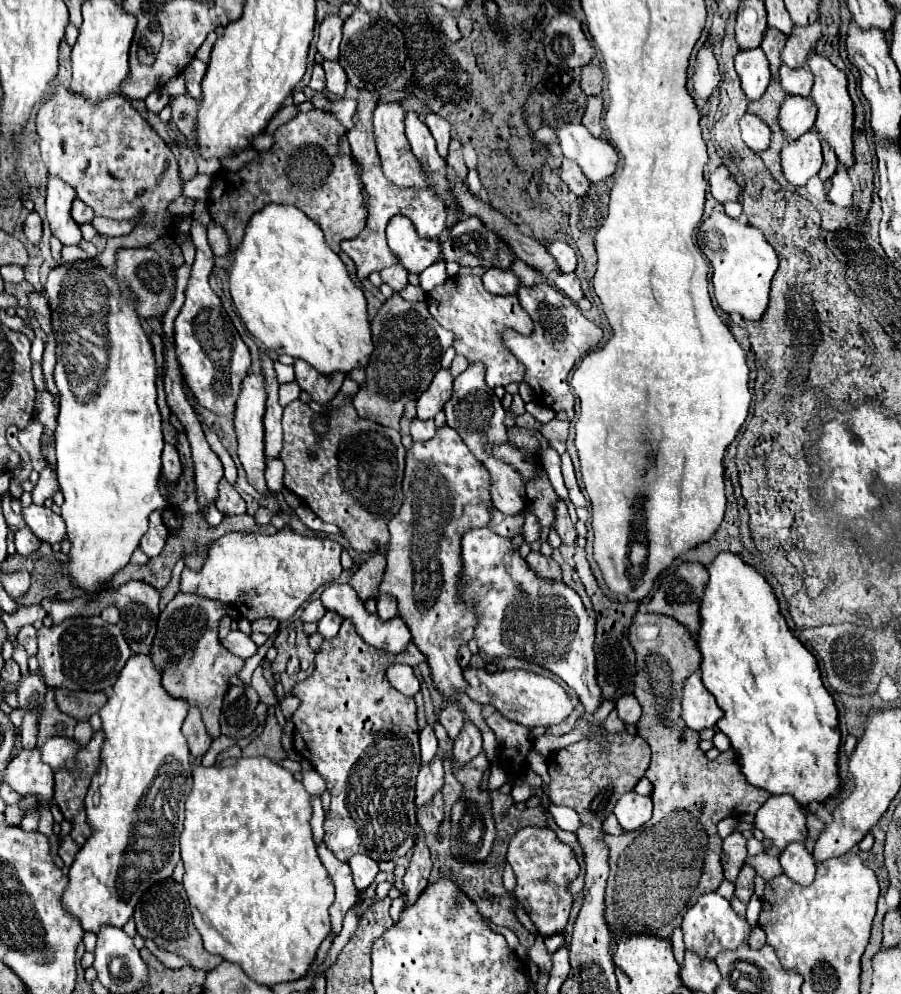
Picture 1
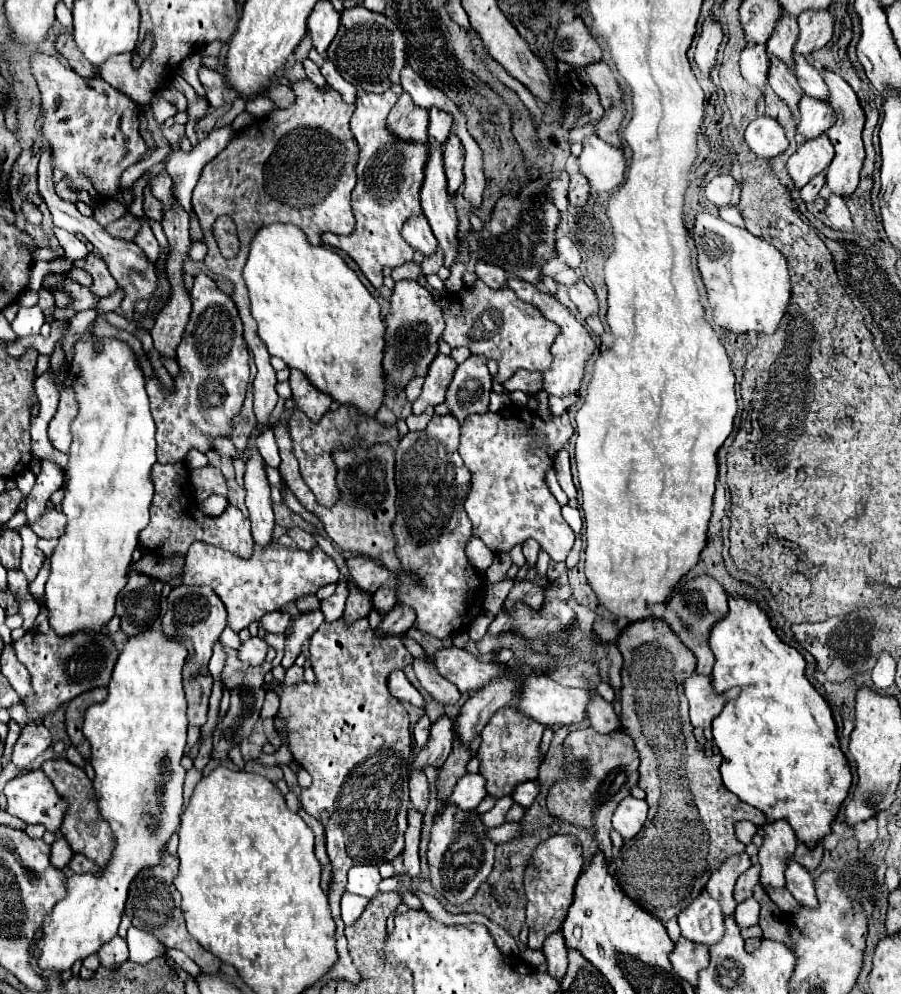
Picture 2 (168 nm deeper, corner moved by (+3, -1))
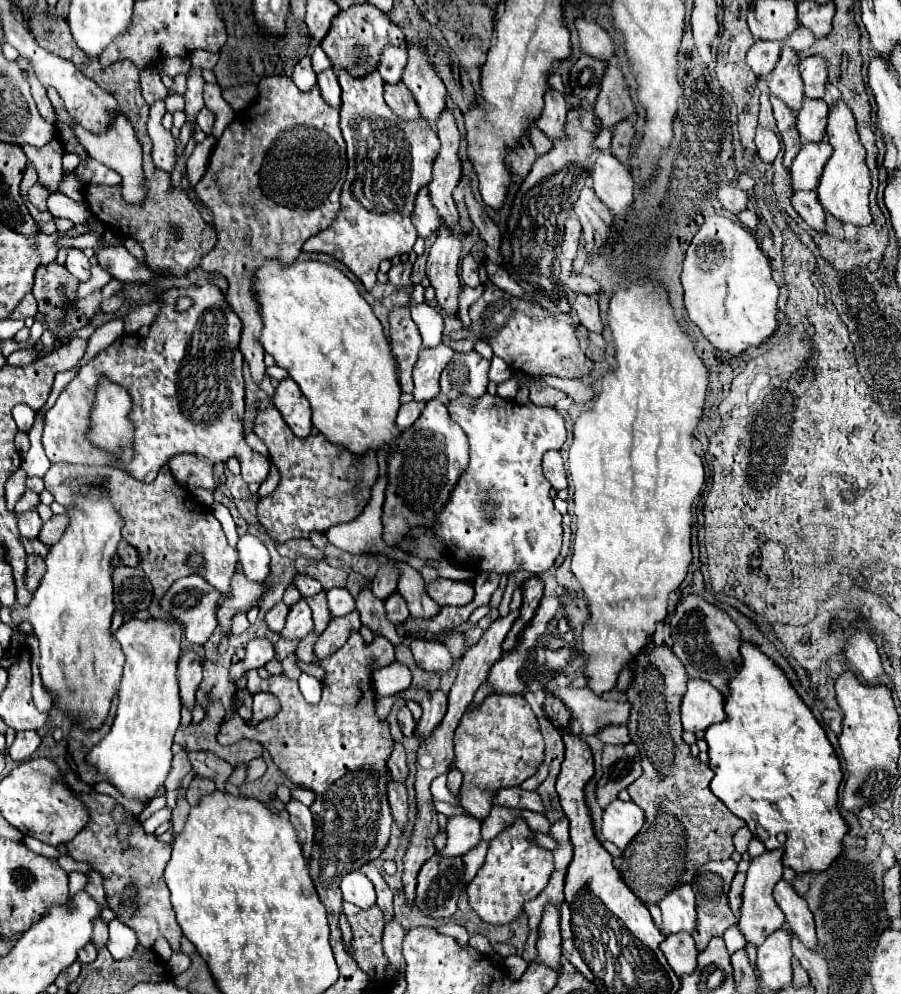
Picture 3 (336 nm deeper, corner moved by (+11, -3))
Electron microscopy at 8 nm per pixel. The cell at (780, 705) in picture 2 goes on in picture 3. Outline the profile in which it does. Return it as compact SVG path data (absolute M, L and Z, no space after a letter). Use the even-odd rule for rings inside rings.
M741 639L741 647L739 647L739 653L741 653L741 663L735 667L735 675L729 679L729 695L725 697L725 721L721 723L713 723L707 731L705 731L705 741L709 745L709 767L711 771L715 773L713 781L711 781L711 791L729 807L731 813L735 813L737 817L741 817L747 827L757 835L757 827L765 829L765 833L769 835L769 839L763 841L763 845L767 849L777 849L779 847L779 841L777 841L777 833L785 833L787 835L787 841L781 845L785 855L783 855L783 865L789 865L791 869L797 869L797 873L805 873L805 871L817 871L817 869L825 869L825 865L829 865L829 861L835 861L839 855L841 855L841 839L843 835L847 833L847 825L843 821L843 817L839 815L837 811L837 801L839 801L839 785L843 781L843 773L841 773L841 763L835 755L835 749L831 747L827 735L825 735L825 729L819 725L819 721L815 719L815 715L811 713L811 709L803 703L803 699L799 697L799 693L793 689L791 681L787 679L787 675L783 673L783 669L773 661L769 659L761 649L759 645L755 645L753 641L745 641Z

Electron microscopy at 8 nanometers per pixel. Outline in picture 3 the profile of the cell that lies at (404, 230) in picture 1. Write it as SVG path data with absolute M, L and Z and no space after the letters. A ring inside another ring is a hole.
M427 187L421 189L421 193L417 193L417 201L415 201L415 211L411 215L411 223L417 229L419 237L423 237L423 239L431 237L437 231L439 217L437 217L437 211L435 211L433 203L429 201Z

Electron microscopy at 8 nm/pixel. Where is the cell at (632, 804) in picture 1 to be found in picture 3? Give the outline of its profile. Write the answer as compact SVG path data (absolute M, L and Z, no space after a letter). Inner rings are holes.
M615 799L609 803L609 807L603 811L603 837L611 843L615 843L619 849L625 849L627 843L639 833L643 827L643 811L633 803L623 803L621 799Z

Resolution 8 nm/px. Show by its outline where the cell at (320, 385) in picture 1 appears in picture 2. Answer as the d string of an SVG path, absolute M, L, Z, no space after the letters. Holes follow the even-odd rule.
M297 369L291 371L289 385L291 385L293 401L295 401L297 409L303 411L313 423L317 423L317 421L327 413L327 409L329 409L329 405L331 405L331 399L329 399L325 393L317 391L317 389L307 381L307 377L305 377L301 371L297 371Z

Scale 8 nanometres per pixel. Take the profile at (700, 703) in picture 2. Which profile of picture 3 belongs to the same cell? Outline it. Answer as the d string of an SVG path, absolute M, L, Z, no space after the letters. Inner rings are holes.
M689 679L681 701L681 723L685 731L705 731L709 725L723 721L723 695L703 679Z

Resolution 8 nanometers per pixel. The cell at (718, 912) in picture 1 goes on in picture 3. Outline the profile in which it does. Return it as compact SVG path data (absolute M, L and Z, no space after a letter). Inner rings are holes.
M681 885L673 889L661 903L663 925L667 933L693 933L697 927L697 911L695 911L695 893L691 885Z

